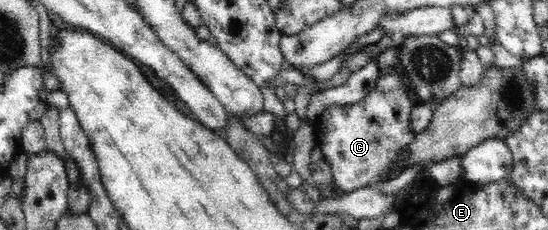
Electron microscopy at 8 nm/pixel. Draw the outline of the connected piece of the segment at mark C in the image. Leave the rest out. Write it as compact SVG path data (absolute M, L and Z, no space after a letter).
M396 66L379 71L375 87L368 96L358 104L350 106L330 106L327 112L320 114L320 118L314 123L316 129L317 144L323 152L325 160L333 170L333 185L343 193L349 193L364 186L372 185L374 180L380 178L382 172L394 168L396 160L408 150L408 144L417 135L412 131L411 111L415 101L412 98L410 87L406 85L406 80L402 72Z

